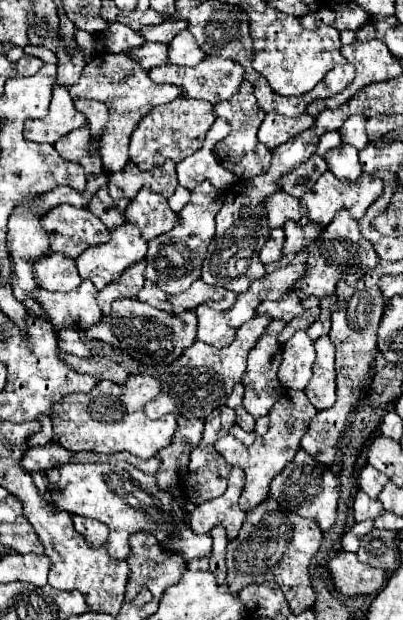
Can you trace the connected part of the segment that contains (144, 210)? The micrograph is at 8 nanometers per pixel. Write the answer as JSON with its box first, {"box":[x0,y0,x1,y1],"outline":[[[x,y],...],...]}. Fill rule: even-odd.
{"box":[125,187,177,241],"outline":[[[143,187],[139,195],[125,209],[125,217],[129,223],[141,229],[141,235],[151,241],[157,235],[163,235],[173,229],[177,223],[177,213],[173,213],[167,205],[167,199]]]}

